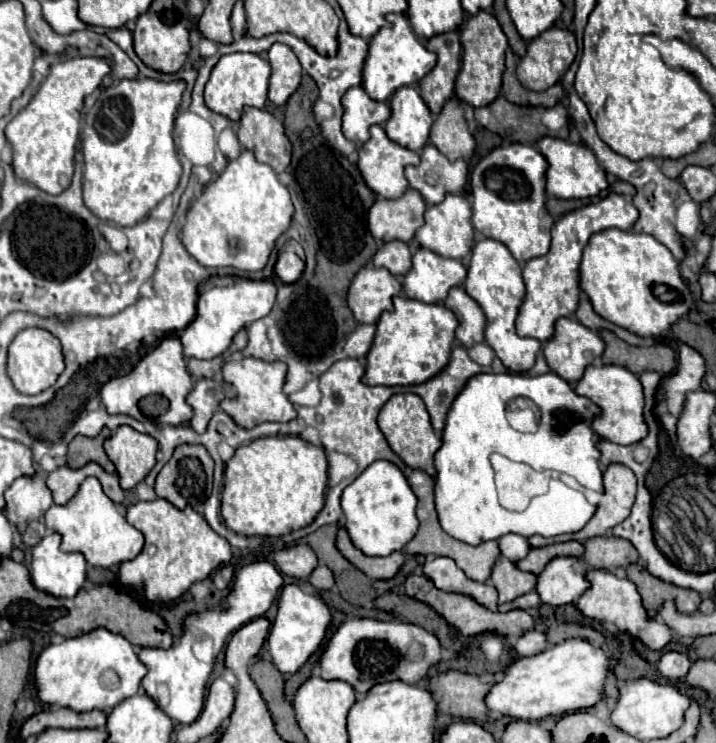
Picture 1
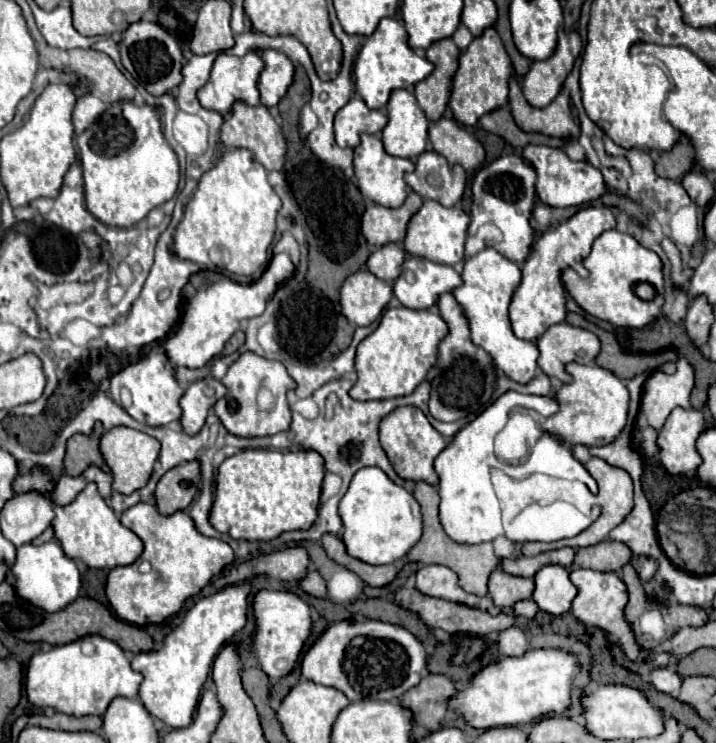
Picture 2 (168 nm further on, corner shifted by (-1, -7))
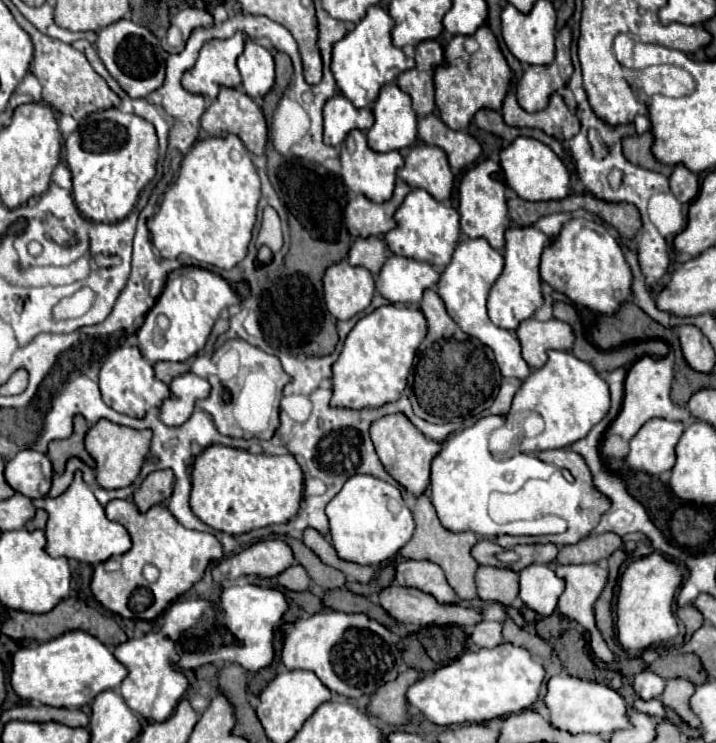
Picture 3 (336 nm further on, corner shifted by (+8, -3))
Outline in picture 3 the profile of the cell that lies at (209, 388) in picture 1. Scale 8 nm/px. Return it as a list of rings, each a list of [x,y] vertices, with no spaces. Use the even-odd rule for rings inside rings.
[[[193,373],[175,377],[169,387],[171,387],[171,397],[165,399],[159,409],[161,421],[169,427],[183,425],[191,417],[195,401],[201,397],[207,397],[211,391],[209,381]]]

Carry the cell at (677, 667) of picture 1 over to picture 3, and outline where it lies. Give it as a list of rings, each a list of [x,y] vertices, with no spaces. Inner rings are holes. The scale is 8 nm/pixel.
[[[645,669],[633,679],[633,689],[641,699],[653,699],[653,697],[657,699],[665,689],[665,681],[657,673]]]

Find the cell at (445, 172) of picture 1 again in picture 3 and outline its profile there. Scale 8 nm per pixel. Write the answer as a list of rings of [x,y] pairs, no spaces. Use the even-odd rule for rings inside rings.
[[[415,145],[405,159],[405,165],[397,171],[397,177],[413,189],[419,187],[429,191],[437,201],[449,199],[454,187],[447,155],[433,145]]]

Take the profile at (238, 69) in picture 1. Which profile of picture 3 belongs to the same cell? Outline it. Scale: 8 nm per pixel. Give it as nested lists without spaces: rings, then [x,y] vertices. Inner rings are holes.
[[[239,31],[231,39],[213,39],[205,43],[193,71],[183,75],[183,87],[195,95],[209,97],[211,101],[221,87],[239,89],[241,75],[237,69],[237,57],[243,53],[243,47],[245,37]]]

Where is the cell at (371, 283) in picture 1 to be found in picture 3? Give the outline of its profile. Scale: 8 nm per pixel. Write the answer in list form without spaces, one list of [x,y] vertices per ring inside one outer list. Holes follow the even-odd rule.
[[[341,261],[337,265],[331,265],[323,277],[323,293],[325,293],[325,305],[327,305],[327,311],[339,319],[339,321],[345,321],[345,319],[351,319],[355,317],[357,313],[365,311],[373,299],[373,293],[375,293],[375,279],[373,275],[365,269],[365,267],[353,267],[349,265],[347,261]]]

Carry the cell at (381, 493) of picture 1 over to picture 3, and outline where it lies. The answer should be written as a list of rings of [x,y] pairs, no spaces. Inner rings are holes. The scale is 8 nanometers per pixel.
[[[353,475],[325,509],[331,523],[331,537],[341,559],[359,565],[379,565],[393,557],[413,535],[413,515],[397,487],[373,475]]]

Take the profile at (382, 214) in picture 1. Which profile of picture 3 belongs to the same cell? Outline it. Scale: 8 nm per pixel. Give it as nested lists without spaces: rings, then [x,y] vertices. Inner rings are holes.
[[[399,179],[393,197],[387,203],[371,203],[363,195],[351,199],[345,209],[345,223],[349,233],[357,237],[371,237],[371,235],[385,235],[387,231],[391,231],[395,227],[393,213],[403,203],[409,191],[411,187]]]

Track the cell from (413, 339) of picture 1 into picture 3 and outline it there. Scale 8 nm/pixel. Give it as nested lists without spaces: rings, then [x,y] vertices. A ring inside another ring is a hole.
[[[383,305],[373,313],[361,317],[351,329],[349,337],[343,343],[339,359],[333,363],[333,407],[349,407],[349,409],[365,409],[365,407],[381,407],[385,403],[397,401],[407,385],[409,371],[413,367],[415,353],[421,341],[427,335],[427,319],[417,307],[407,305]]]

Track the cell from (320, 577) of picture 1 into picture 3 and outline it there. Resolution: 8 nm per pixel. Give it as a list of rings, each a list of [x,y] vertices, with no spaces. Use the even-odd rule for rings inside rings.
[[[293,565],[287,571],[279,575],[279,585],[291,589],[291,591],[307,591],[311,585],[311,577],[301,565]]]

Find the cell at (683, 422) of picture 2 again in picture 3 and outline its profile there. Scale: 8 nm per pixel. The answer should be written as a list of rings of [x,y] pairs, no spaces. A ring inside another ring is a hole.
[[[651,419],[629,441],[627,463],[631,469],[645,471],[649,475],[661,475],[675,465],[675,447],[683,435],[685,425],[681,421]]]

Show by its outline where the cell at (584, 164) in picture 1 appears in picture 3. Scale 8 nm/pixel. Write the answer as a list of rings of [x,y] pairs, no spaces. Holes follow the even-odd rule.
[[[517,137],[507,149],[501,151],[501,179],[527,201],[561,201],[573,193],[571,173],[565,163],[541,141],[531,137]]]

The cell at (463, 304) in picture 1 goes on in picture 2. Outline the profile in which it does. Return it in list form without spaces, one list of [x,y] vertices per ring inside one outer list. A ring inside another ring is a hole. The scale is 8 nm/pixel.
[[[442,293],[438,297],[438,309],[442,319],[448,325],[448,335],[440,341],[438,345],[438,367],[440,371],[440,383],[438,383],[438,397],[430,397],[428,407],[430,415],[438,421],[460,421],[460,419],[472,419],[480,415],[490,403],[496,387],[496,375],[492,369],[494,367],[490,355],[482,349],[476,347],[470,341],[470,329],[468,329],[468,319],[462,311],[462,307],[456,303],[452,293]]]

